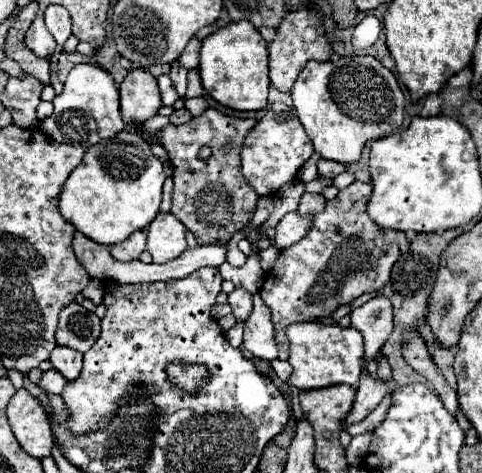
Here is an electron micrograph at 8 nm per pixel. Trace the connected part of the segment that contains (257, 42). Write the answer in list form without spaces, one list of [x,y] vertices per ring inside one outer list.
[[[249,21],[229,23],[227,27],[203,39],[199,75],[205,93],[209,93],[221,105],[237,111],[265,109],[269,91],[269,65],[265,39]]]

